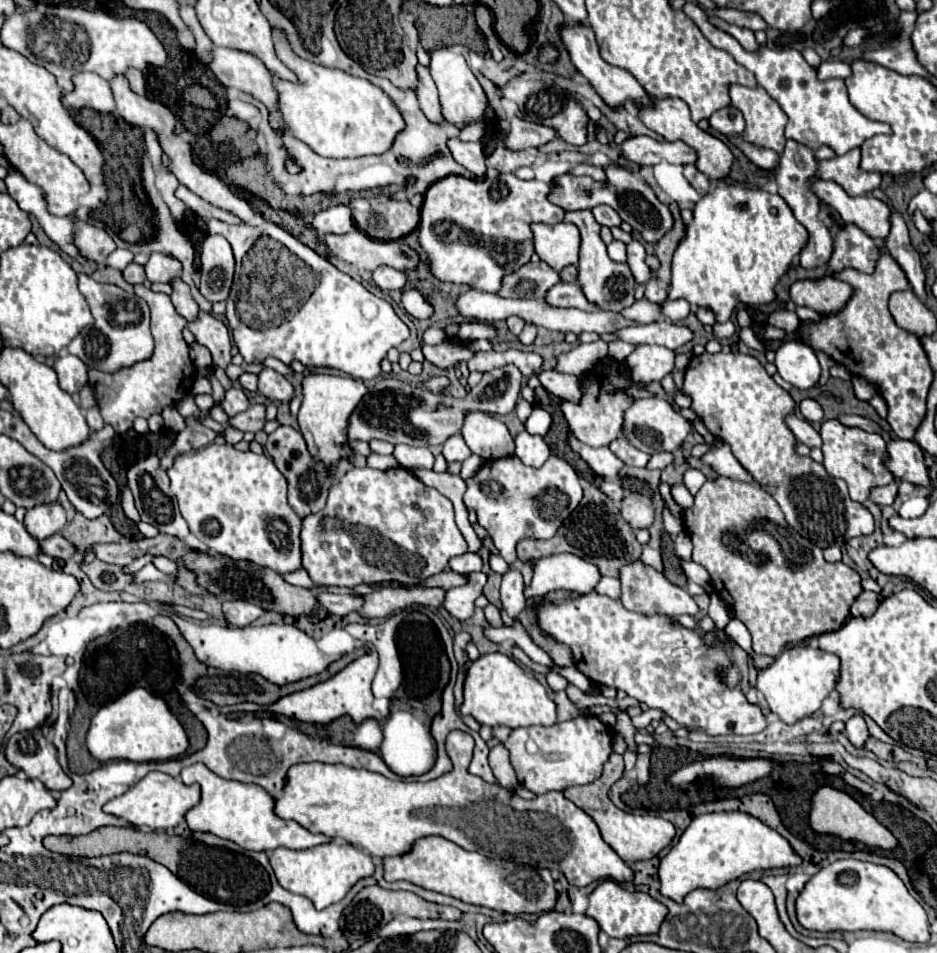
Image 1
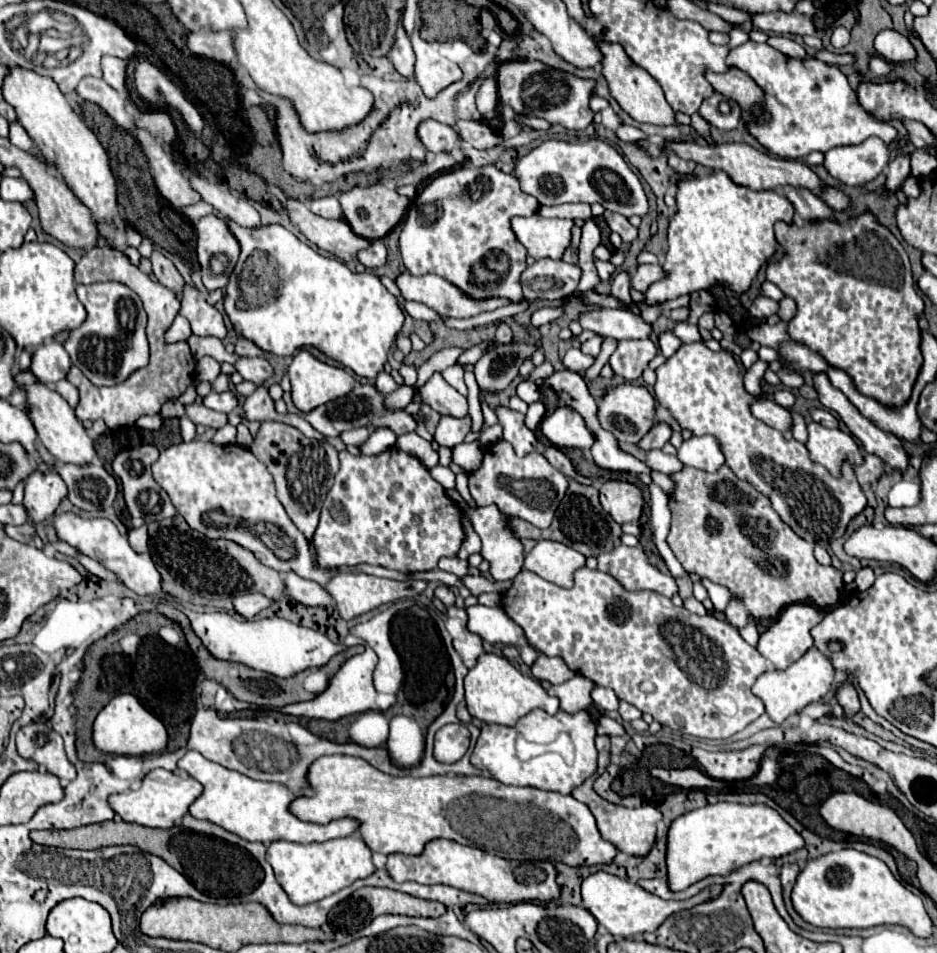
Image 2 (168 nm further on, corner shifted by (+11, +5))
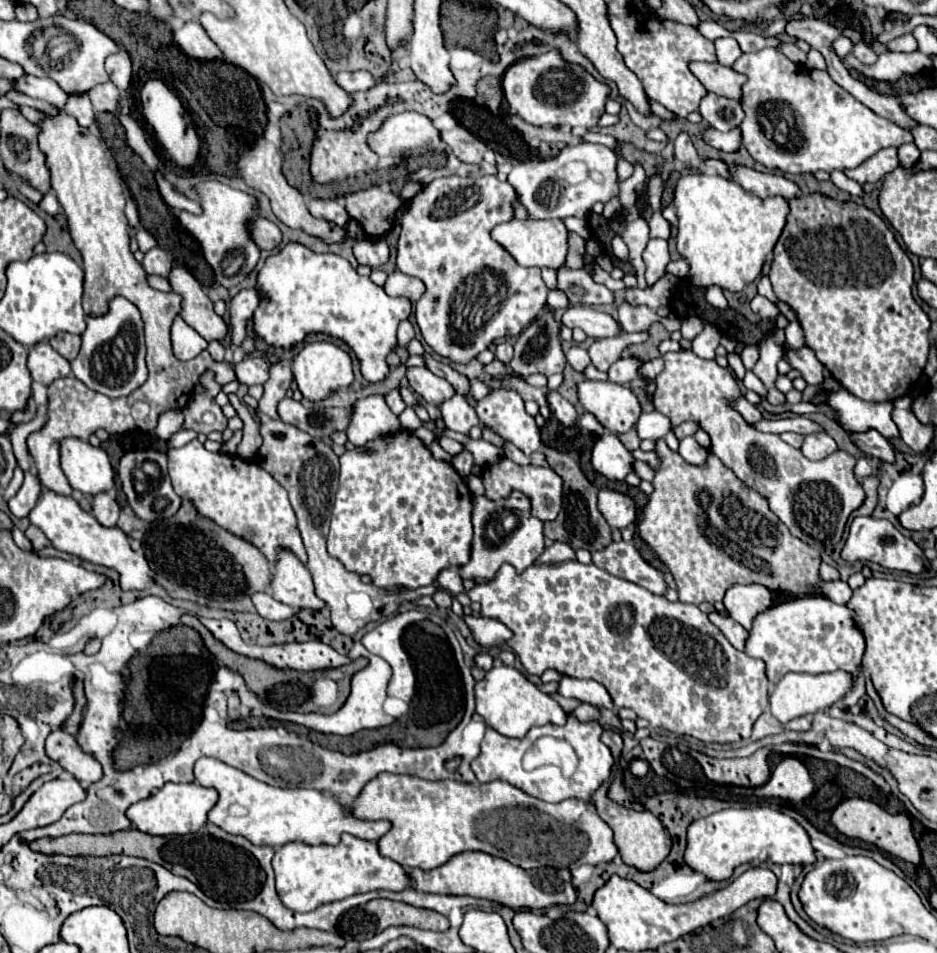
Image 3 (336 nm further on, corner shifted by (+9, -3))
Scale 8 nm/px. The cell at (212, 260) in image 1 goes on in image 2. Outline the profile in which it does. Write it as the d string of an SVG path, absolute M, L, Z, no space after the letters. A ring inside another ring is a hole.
M217 215L201 217L195 223L197 231L197 257L201 263L203 283L209 291L227 285L229 275L235 269L241 247L225 219Z

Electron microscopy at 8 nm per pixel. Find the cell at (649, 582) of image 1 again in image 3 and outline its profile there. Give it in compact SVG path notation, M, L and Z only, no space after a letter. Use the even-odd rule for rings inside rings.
M611 543L603 551L593 553L593 563L599 569L615 577L623 577L625 581L631 581L655 595L665 595L669 589L663 575L655 567L645 563L635 545L631 543Z

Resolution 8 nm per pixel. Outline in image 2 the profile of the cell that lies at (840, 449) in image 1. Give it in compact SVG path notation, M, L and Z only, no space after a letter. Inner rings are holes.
M819 423L807 425L807 451L815 463L827 467L835 477L841 473L841 461L849 459L851 465L863 463L861 449L857 447L855 439L849 433L839 429L823 429Z

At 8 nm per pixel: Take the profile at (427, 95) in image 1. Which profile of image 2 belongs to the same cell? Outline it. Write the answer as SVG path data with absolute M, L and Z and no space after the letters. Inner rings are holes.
M401 9L401 19L397 21L395 41L393 41L387 57L391 59L391 63L395 65L395 69L397 69L403 77L413 77L415 53L413 53L413 49L411 49L409 35L405 33L405 27L403 27L403 13L405 13L405 9Z

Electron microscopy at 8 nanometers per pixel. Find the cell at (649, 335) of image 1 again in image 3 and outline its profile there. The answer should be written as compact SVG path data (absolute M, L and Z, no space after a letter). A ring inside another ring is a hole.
M569 307L563 315L565 327L579 327L587 333L587 337L603 339L603 337L619 337L623 329L619 323L609 315L587 307Z

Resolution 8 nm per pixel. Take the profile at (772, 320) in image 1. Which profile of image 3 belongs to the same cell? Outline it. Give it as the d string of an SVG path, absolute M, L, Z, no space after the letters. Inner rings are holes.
M755 295L753 299L751 299L751 309L753 309L753 313L757 313L761 319L777 319L777 315L779 315L779 309L777 309L777 305L775 303L771 303L769 299L765 299L765 297L761 297L761 295Z

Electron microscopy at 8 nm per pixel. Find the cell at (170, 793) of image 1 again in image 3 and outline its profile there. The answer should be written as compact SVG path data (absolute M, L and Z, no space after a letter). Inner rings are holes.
M167 782L151 797L131 805L127 809L127 819L143 833L149 835L187 835L199 831L207 823L207 811L217 803L217 791L201 787L199 783Z

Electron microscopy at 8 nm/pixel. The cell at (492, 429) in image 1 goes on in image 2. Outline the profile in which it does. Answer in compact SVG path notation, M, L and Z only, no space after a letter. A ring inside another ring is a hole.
M433 373L433 377L419 389L419 393L423 401L441 415L463 417L467 413L467 399L457 389L453 389L441 373Z

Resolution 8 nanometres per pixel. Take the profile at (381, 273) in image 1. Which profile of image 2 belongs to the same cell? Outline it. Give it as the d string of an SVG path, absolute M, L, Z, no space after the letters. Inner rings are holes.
M373 241L367 249L361 249L357 253L357 259L365 265L365 267L381 267L387 261L387 249L381 241Z

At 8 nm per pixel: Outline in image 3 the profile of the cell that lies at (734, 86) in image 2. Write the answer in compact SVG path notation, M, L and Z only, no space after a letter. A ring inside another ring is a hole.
M689 63L689 69L707 91L735 101L741 99L741 85L747 81L743 73L737 73L731 67L719 63Z

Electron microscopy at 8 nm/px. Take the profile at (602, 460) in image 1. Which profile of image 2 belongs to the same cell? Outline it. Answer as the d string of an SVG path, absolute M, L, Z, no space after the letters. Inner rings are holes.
M559 405L549 417L541 421L543 435L555 447L579 447L589 451L593 445L593 435L589 433L583 417L567 405Z

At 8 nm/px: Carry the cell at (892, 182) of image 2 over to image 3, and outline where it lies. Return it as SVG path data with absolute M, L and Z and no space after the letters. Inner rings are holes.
M915 143L901 145L901 147L897 149L897 155L899 155L899 167L909 169L911 165L917 163L917 159L919 159L919 149L915 147Z

